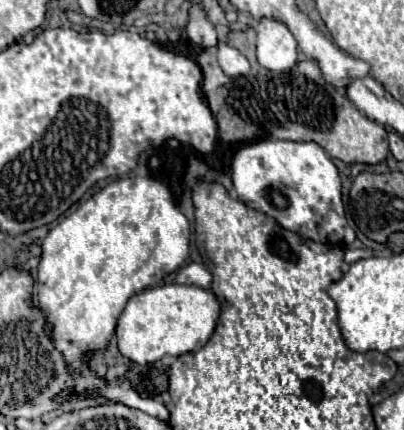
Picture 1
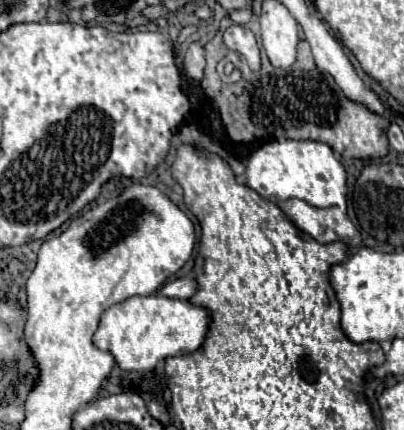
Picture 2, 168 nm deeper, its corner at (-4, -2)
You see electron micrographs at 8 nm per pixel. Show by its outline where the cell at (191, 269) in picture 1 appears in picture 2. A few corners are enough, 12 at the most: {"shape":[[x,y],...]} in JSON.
{"shape":[[193,278],[163,284],[159,294],[189,300],[197,284]]}

